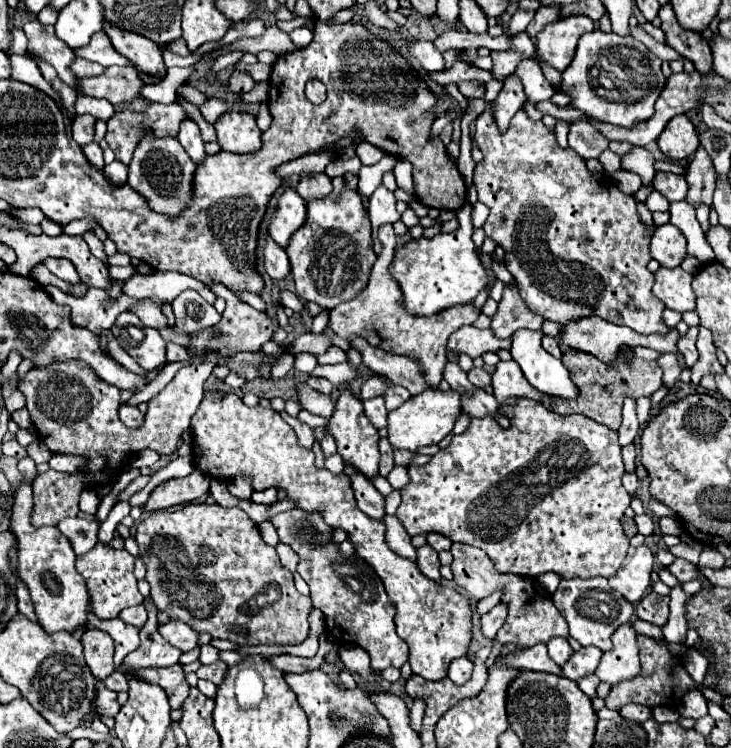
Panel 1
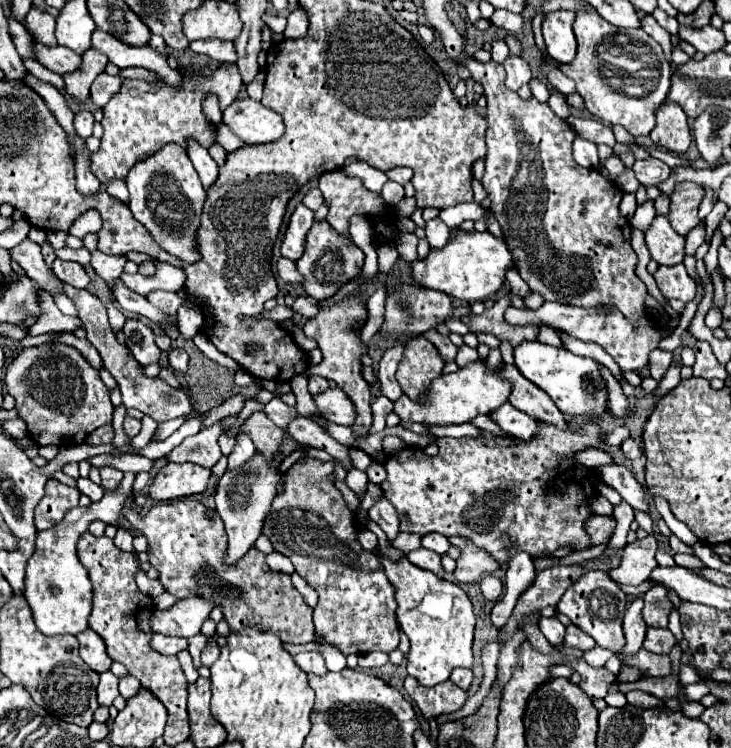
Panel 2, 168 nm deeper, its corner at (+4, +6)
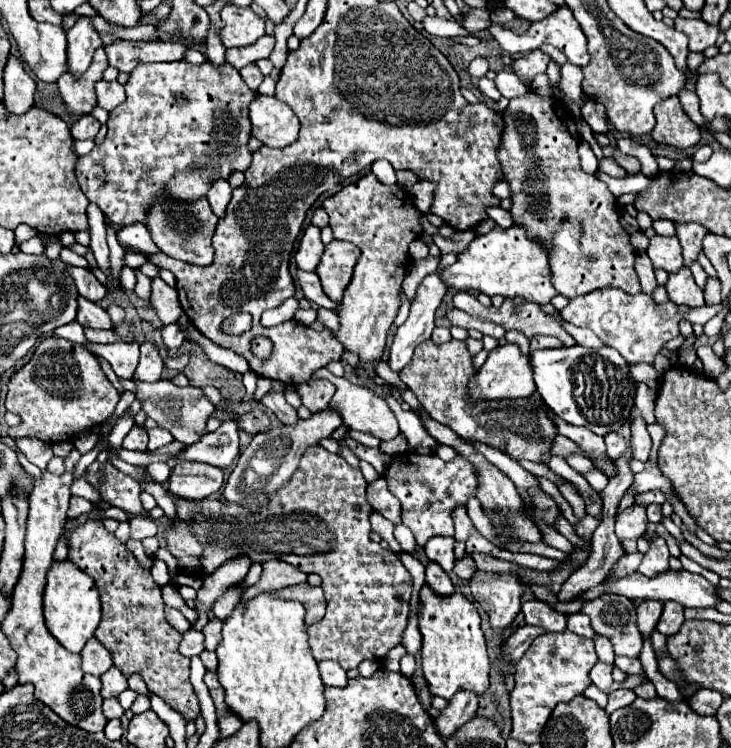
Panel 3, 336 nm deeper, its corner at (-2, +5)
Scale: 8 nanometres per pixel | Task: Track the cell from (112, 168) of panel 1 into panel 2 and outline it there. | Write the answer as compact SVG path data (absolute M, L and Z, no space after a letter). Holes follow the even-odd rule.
M113 181L113 185L105 187L105 191L107 191L111 197L119 199L123 205L129 205L129 193L127 193L127 185L125 185L123 181Z

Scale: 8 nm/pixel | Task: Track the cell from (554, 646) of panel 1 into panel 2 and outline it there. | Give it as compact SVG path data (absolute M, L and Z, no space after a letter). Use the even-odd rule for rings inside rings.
M541 617L539 619L539 629L541 633L547 637L547 641L551 645L561 645L563 643L563 635L565 635L565 625L557 619L557 617Z

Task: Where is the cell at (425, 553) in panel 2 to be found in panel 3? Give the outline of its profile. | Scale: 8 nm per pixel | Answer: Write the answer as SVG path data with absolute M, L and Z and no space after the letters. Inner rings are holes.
M429 562L427 568L425 568L425 574L427 574L425 584L431 586L437 594L441 594L441 596L453 594L453 582L451 582L451 578L445 574L445 570L441 570L441 566L437 566L435 562Z

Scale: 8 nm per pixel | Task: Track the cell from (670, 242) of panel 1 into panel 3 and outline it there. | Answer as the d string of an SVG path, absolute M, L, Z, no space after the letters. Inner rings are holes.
M655 234L649 242L647 254L655 268L663 268L667 272L677 272L683 266L681 244L677 236L659 236Z

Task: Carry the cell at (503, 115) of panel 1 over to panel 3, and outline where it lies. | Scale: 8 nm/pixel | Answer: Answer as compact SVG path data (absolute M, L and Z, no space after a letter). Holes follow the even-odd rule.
M533 50L521 58L515 58L511 64L511 70L519 76L521 82L527 82L527 80L533 80L537 74L543 74L549 60L551 58L541 50Z

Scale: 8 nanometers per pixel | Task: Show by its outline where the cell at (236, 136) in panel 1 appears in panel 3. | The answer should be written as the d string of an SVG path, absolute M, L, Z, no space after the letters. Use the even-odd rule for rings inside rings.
M257 96L249 106L251 136L269 148L285 148L297 140L299 120L275 96Z

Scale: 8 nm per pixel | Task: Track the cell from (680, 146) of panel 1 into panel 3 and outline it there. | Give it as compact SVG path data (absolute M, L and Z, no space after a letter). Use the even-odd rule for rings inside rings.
M677 96L667 98L655 106L657 126L653 128L651 136L659 144L675 146L679 150L697 146L701 138L699 126L683 112L681 102Z

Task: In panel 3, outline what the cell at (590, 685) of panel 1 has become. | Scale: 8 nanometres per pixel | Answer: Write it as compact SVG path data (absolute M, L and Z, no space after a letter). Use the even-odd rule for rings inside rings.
M595 636L593 642L595 642L595 650L597 650L599 660L605 662L605 664L613 664L615 654L613 654L613 646L611 646L611 642L607 642L607 638L603 638L603 636Z

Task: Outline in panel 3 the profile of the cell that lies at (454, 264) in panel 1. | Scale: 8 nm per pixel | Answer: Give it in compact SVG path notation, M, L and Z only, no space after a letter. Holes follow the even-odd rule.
M495 226L491 232L475 236L469 246L459 254L457 262L441 270L441 280L453 290L483 292L487 296L505 298L525 298L529 302L547 304L557 296L551 286L551 270L547 262L547 248L531 242L521 226L511 226L507 230Z

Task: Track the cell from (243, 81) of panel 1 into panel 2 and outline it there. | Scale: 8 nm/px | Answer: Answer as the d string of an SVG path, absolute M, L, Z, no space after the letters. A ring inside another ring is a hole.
M223 63L213 75L193 75L189 71L179 71L183 75L183 85L179 89L169 87L165 81L149 83L143 79L125 79L119 93L103 107L103 137L99 151L91 153L91 173L107 185L111 179L125 181L131 165L145 161L155 151L167 143L177 143L187 149L187 141L195 139L199 145L209 149L217 143L217 127L203 113L203 93L217 95L221 113L237 99L241 89L241 77L235 63Z

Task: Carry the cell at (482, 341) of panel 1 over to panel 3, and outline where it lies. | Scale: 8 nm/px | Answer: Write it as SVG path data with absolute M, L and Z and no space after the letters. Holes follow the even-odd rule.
M505 298L505 302L499 308L491 310L495 312L493 314L487 314L487 310L479 312L481 318L499 324L505 330L523 332L529 340L535 336L555 336L565 346L575 346L575 340L561 328L561 324L553 316L545 314L535 302L527 302L523 298L513 300Z

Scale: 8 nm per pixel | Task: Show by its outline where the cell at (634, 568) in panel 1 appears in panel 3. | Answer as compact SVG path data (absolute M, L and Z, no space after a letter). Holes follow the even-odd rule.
M655 538L651 542L651 548L649 552L643 556L643 562L639 566L639 574L643 576L655 576L657 572L665 572L669 568L669 550L667 550L667 544L663 538Z

